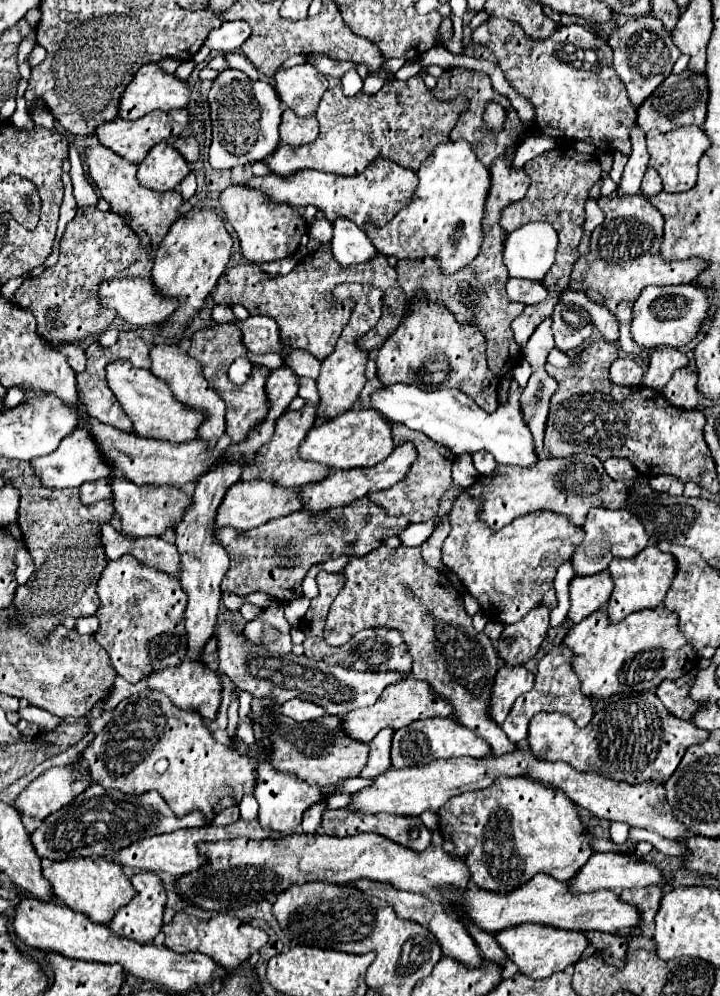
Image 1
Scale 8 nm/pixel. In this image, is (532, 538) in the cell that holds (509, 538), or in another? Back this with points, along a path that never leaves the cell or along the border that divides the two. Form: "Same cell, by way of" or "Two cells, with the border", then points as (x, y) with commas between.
Same cell, by way of (522, 541)

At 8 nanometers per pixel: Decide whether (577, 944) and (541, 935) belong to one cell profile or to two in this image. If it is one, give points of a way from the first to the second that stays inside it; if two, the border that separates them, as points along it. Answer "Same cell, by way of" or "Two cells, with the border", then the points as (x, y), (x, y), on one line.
Same cell, by way of (577, 940)

